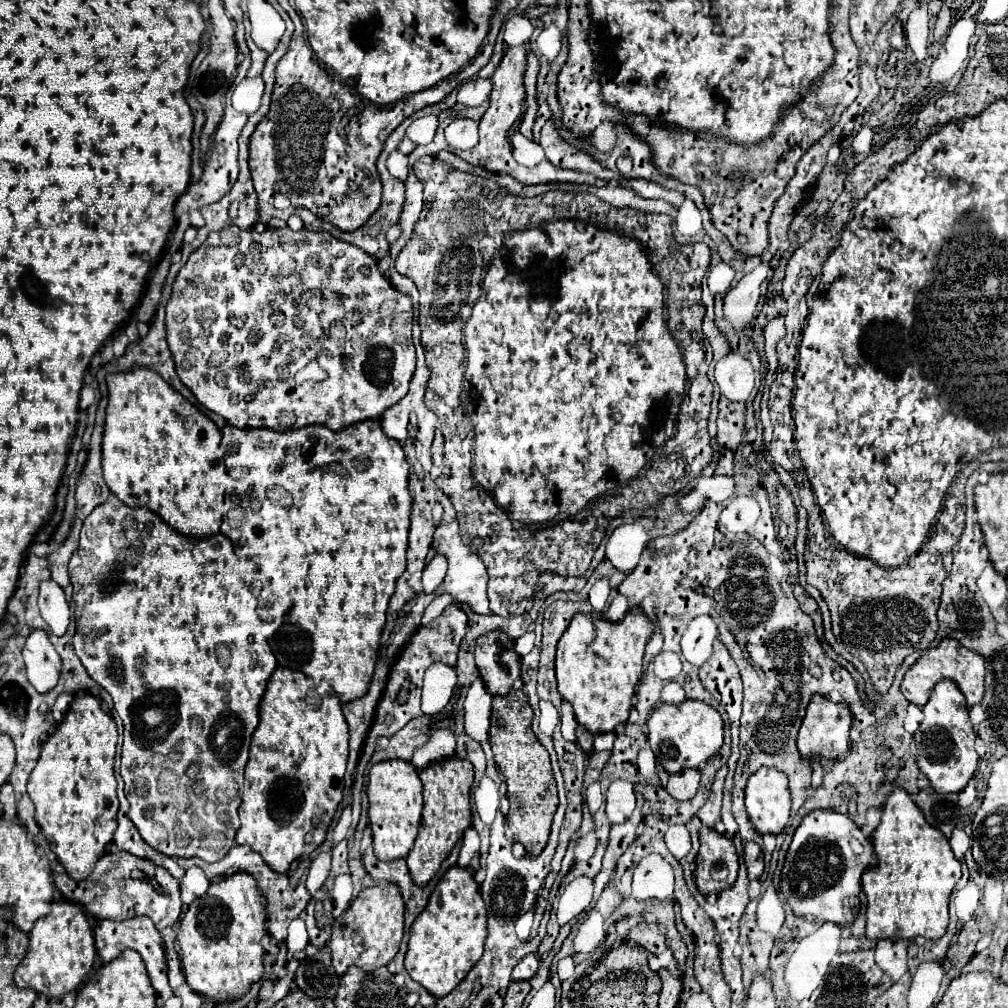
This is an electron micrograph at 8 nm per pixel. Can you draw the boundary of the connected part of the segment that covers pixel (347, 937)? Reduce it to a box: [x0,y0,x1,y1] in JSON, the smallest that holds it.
[332,883,404,975]

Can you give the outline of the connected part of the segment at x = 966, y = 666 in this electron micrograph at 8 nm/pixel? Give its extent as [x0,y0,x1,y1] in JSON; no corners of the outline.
[902,639,984,707]

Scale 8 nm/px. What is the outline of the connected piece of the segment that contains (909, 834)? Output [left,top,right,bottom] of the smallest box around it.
[862,789,962,941]

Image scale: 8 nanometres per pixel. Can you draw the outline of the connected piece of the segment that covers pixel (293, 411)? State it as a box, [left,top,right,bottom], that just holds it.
[166,227,416,431]

